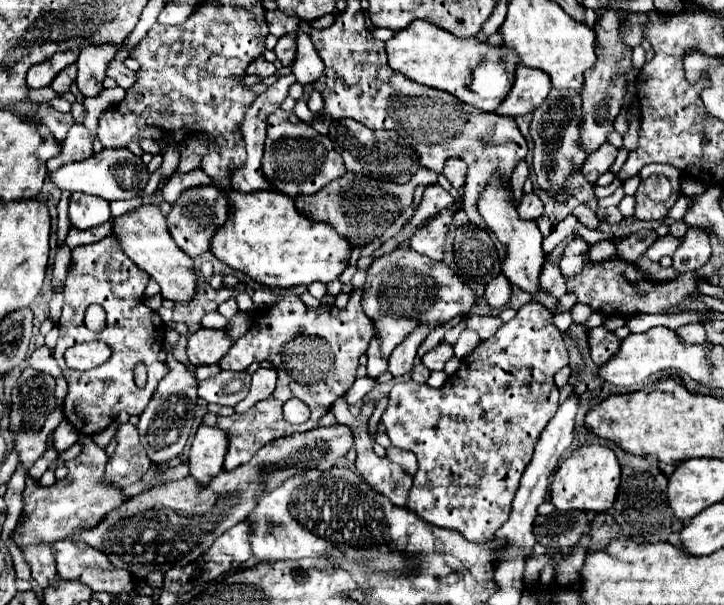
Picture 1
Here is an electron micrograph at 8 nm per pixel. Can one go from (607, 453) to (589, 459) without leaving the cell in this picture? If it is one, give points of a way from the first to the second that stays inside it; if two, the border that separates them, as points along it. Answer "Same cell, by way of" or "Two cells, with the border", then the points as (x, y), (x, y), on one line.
Same cell, by way of (598, 457)

